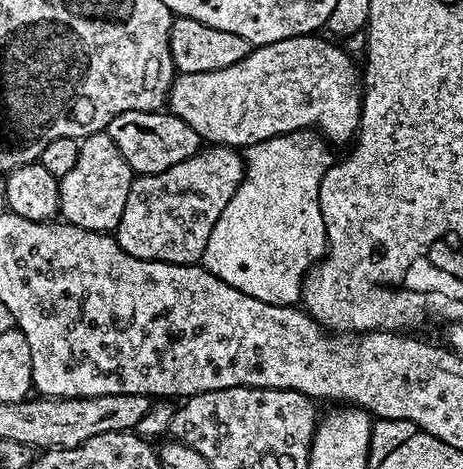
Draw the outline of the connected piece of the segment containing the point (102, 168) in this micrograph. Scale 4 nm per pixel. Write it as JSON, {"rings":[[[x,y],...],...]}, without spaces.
{"rings":[[[109,132],[93,133],[87,137],[81,138],[80,155],[73,165],[72,171],[68,171],[68,175],[60,178],[58,190],[60,191],[60,217],[65,224],[75,225],[76,227],[84,227],[88,231],[96,231],[97,233],[110,233],[117,230],[120,219],[124,215],[124,203],[128,203],[128,191],[132,187],[135,179],[135,172],[124,159],[124,155],[120,155],[120,147],[116,147],[116,143],[112,143]]]}

